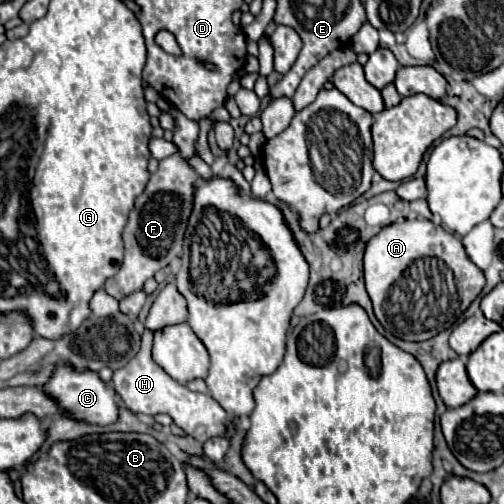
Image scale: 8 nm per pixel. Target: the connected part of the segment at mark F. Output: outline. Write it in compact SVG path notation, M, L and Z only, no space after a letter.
M171 108L169 112L175 116L177 122L173 134L173 144L177 146L177 152L159 162L159 170L151 174L145 190L137 196L135 206L129 214L127 226L123 230L125 258L121 270L115 276L107 278L107 282L103 284L105 292L117 300L125 298L127 294L133 294L135 290L141 290L147 278L151 278L159 268L169 264L183 250L183 236L187 230L189 214L193 210L195 184L199 180L197 172L189 166L189 158L197 154L195 144L199 136L199 124L195 120L189 120L175 108Z

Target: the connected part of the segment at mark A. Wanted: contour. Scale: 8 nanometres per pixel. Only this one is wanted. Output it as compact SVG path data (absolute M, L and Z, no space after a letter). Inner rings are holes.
M425 218L403 220L403 222L399 220L381 228L381 232L373 236L367 244L363 256L363 274L379 322L393 336L411 342L429 340L439 332L451 328L455 322L459 322L463 312L469 308L469 304L479 296L479 292L485 286L485 276L467 258L461 238L455 236L453 232L447 232L443 226L435 226L431 220ZM423 258L437 258L437 262L441 262L437 272L439 284L431 284L429 290L423 292L423 304L421 300L417 304L417 298L411 290L393 292L393 288L397 280L403 278L403 272L415 260L423 260Z

